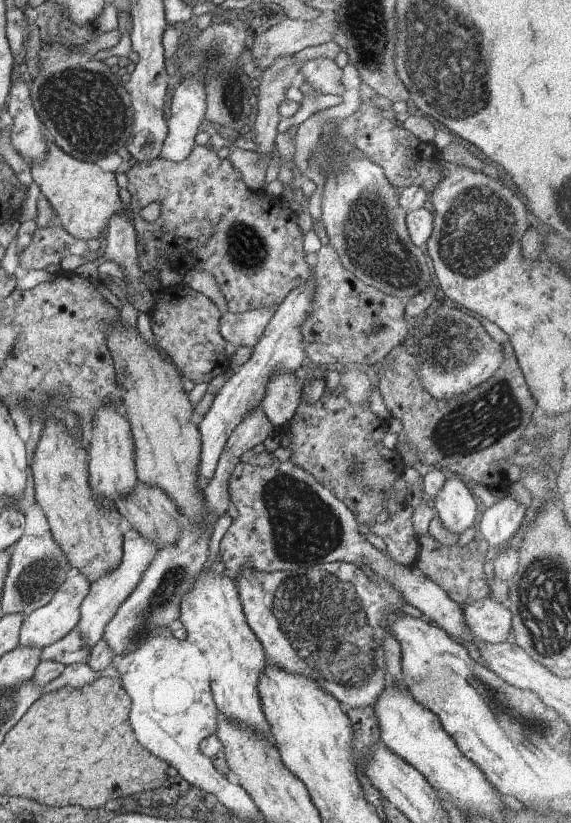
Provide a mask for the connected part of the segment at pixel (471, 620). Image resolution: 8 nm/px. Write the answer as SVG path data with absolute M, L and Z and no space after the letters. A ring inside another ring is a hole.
M488 596L474 604L467 604L463 614L474 638L493 645L507 642L513 616L502 600Z

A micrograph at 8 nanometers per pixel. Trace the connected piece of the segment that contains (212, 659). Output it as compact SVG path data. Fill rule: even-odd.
M202 568L194 586L182 596L178 620L186 630L185 641L198 647L209 664L211 691L217 709L238 726L250 726L256 734L271 739L270 726L262 714L258 696L258 680L268 658L244 616L235 580Z

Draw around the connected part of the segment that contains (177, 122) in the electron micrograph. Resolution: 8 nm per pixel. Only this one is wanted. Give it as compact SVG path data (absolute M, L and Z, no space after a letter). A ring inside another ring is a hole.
M186 78L175 84L168 134L164 137L159 158L180 162L192 154L198 128L206 114L206 88L196 78Z

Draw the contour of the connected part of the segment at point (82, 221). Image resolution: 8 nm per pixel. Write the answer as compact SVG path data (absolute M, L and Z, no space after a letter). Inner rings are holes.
M51 138L46 140L46 158L40 164L29 164L33 181L40 186L53 206L61 226L76 239L85 240L93 245L104 232L106 224L122 208L119 191L119 178L113 172L106 172L96 164L78 160L66 154Z

